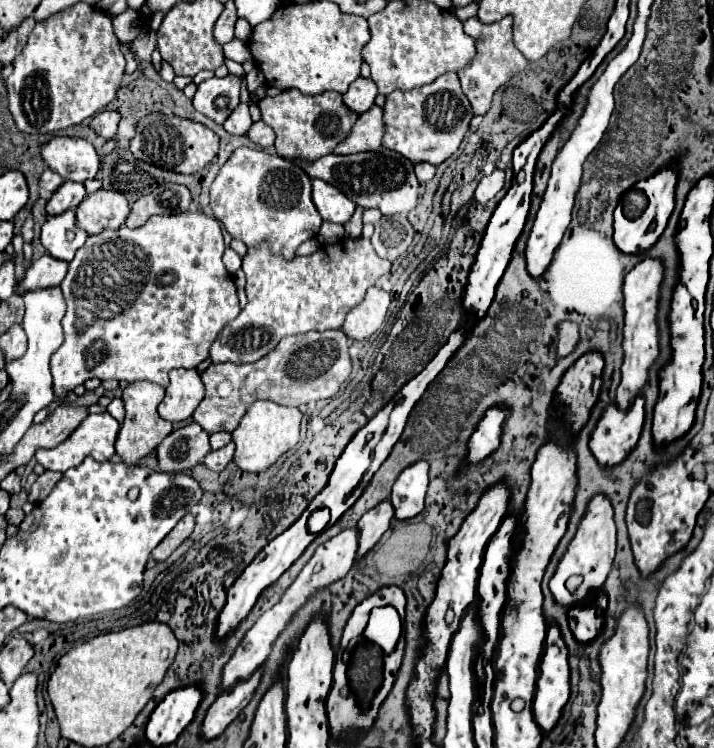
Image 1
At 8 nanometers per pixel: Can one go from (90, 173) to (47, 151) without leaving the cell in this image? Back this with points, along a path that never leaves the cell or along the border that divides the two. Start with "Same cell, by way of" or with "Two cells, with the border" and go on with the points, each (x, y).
Same cell, by way of (93, 168)

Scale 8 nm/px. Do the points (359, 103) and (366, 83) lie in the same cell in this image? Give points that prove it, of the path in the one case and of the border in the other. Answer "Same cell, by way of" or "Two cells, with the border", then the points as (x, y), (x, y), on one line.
Same cell, by way of (363, 93)

